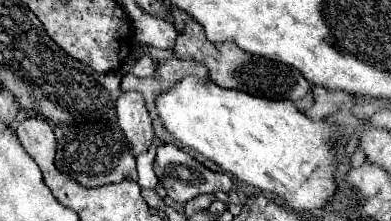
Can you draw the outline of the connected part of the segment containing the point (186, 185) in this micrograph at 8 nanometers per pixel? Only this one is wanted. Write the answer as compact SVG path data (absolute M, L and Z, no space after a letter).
M159 145L157 147L157 155L155 155L155 163L153 163L153 169L155 169L155 175L159 179L159 183L165 187L167 195L175 201L175 203L187 203L189 199L197 197L197 195L203 195L203 193L217 193L217 191L223 191L223 193L231 193L237 185L235 181L225 175L225 173L215 173L211 169L207 169L205 165L201 165L199 161L195 161L189 153L181 151L179 147L175 145Z

